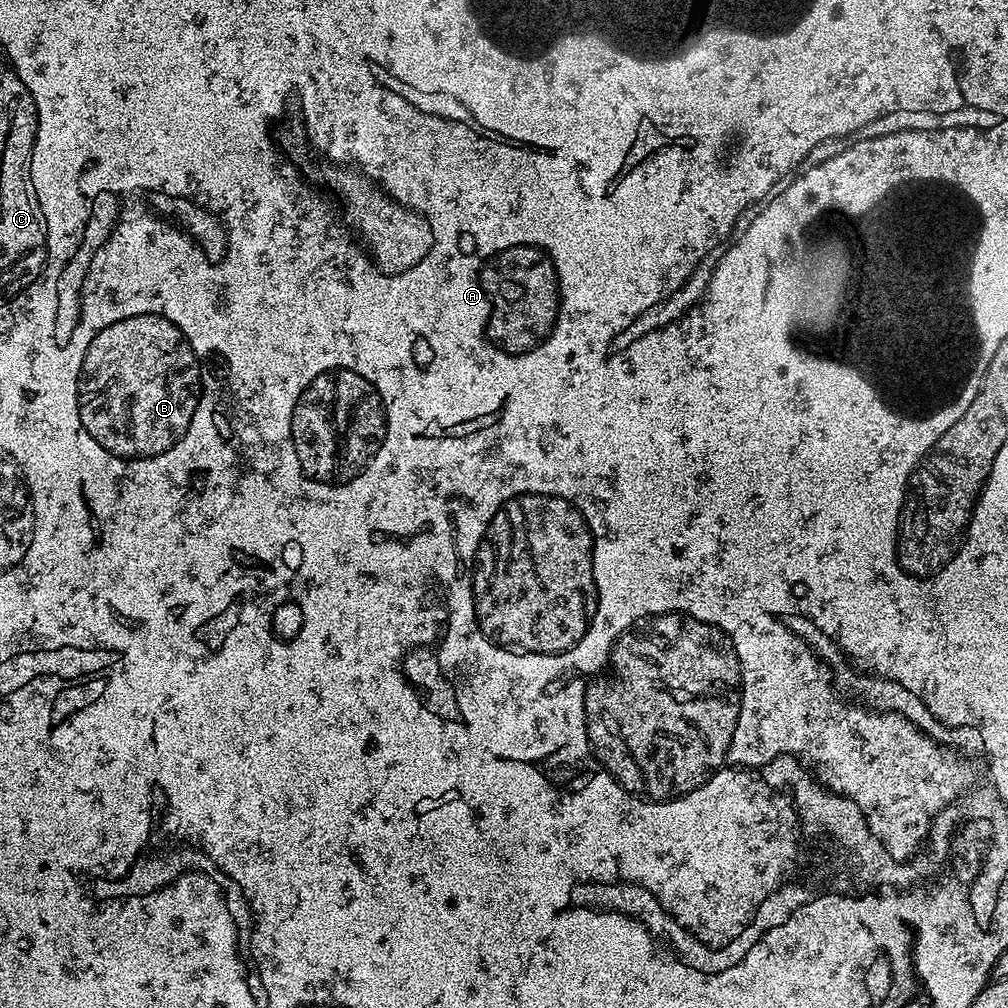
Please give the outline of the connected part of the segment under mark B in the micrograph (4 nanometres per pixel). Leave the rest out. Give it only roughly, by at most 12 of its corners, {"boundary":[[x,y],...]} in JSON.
{"boundary":[[162,314],[86,346],[80,432],[120,464],[176,452],[204,356]]}

